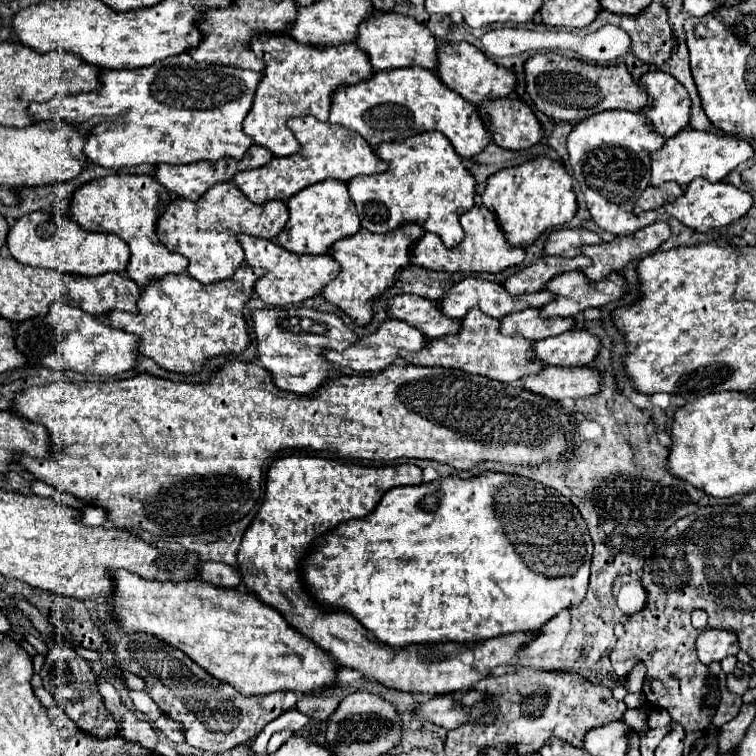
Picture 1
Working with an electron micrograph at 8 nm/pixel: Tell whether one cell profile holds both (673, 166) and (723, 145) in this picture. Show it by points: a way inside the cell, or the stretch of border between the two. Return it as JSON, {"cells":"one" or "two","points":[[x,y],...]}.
{"cells":"one","points":[[677,158]]}

